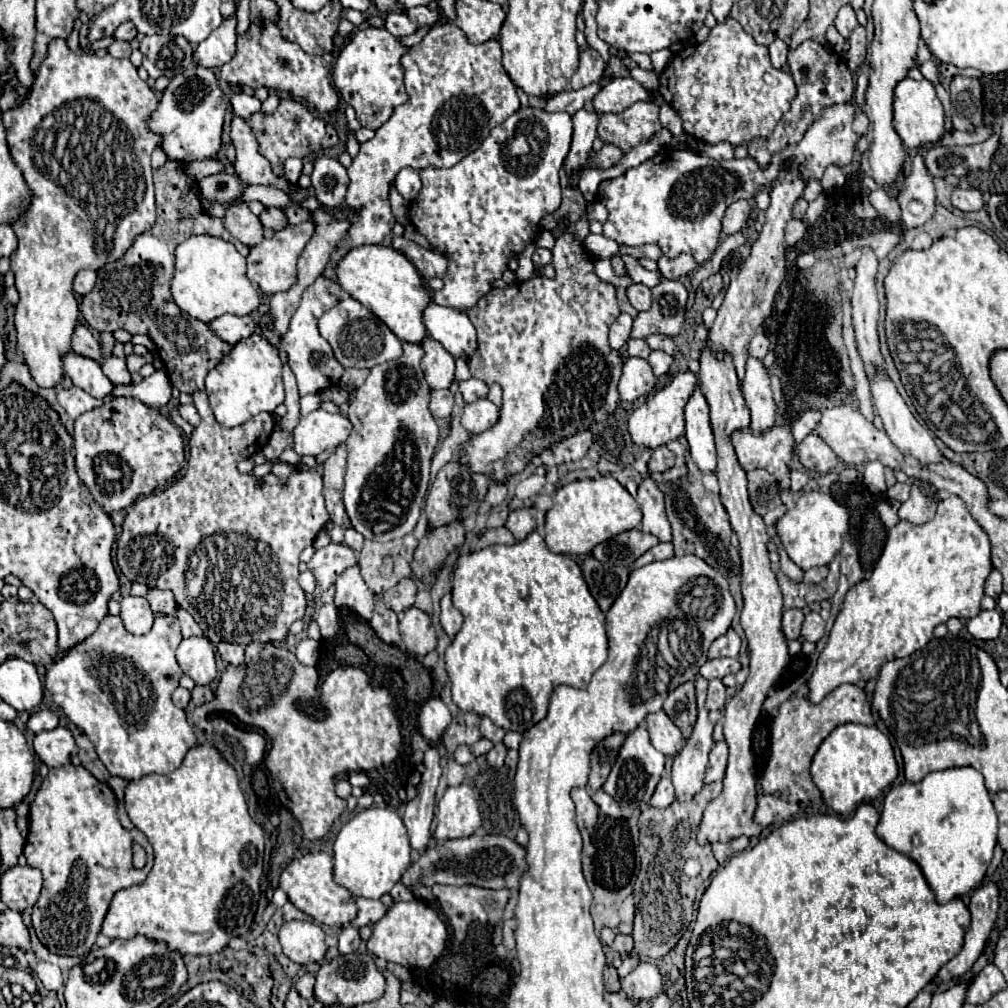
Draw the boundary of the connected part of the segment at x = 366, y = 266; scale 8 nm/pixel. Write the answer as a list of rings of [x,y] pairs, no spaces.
[[[365,244],[345,252],[335,266],[341,288],[361,302],[369,312],[381,318],[401,342],[419,342],[425,338],[423,306],[431,302],[431,296],[423,290],[421,276],[415,266],[397,250],[381,244]]]

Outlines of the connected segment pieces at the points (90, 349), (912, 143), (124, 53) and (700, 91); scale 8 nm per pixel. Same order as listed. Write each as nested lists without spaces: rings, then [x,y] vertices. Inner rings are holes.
[[[77,324],[75,326],[75,332],[73,332],[73,338],[71,338],[71,350],[81,354],[81,356],[87,356],[91,360],[101,360],[101,346],[99,346],[99,340],[91,334],[91,330],[83,324]]]
[[[903,78],[897,86],[895,86],[895,102],[893,102],[893,126],[895,132],[899,134],[901,142],[907,148],[919,148],[921,144],[927,142],[935,142],[937,138],[941,138],[943,130],[943,122],[945,122],[945,114],[943,114],[943,104],[935,94],[935,86],[929,80],[911,80],[911,78]]]
[[[115,40],[115,42],[107,48],[107,52],[109,52],[111,56],[115,56],[115,58],[129,58],[129,56],[131,56],[131,46],[129,46],[129,42]]]
[[[727,18],[711,28],[705,42],[673,54],[659,76],[659,92],[677,110],[687,134],[709,144],[727,140],[745,146],[749,140],[767,138],[775,130],[797,88],[789,72],[771,66],[767,48],[755,44],[739,22]],[[741,122],[747,122],[747,126],[741,126]]]

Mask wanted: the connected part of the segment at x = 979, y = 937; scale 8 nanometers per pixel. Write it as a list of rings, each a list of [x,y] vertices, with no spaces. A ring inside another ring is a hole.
[[[983,882],[979,888],[973,890],[969,912],[971,912],[971,926],[965,934],[963,950],[935,974],[933,978],[935,984],[943,984],[963,976],[981,956],[999,912],[999,888],[995,882]]]

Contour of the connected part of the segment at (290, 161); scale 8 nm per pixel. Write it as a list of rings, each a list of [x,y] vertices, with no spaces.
[[[287,158],[285,168],[283,168],[283,176],[285,176],[291,184],[297,184],[297,178],[301,176],[301,166],[303,166],[303,162],[301,162],[299,158]]]

